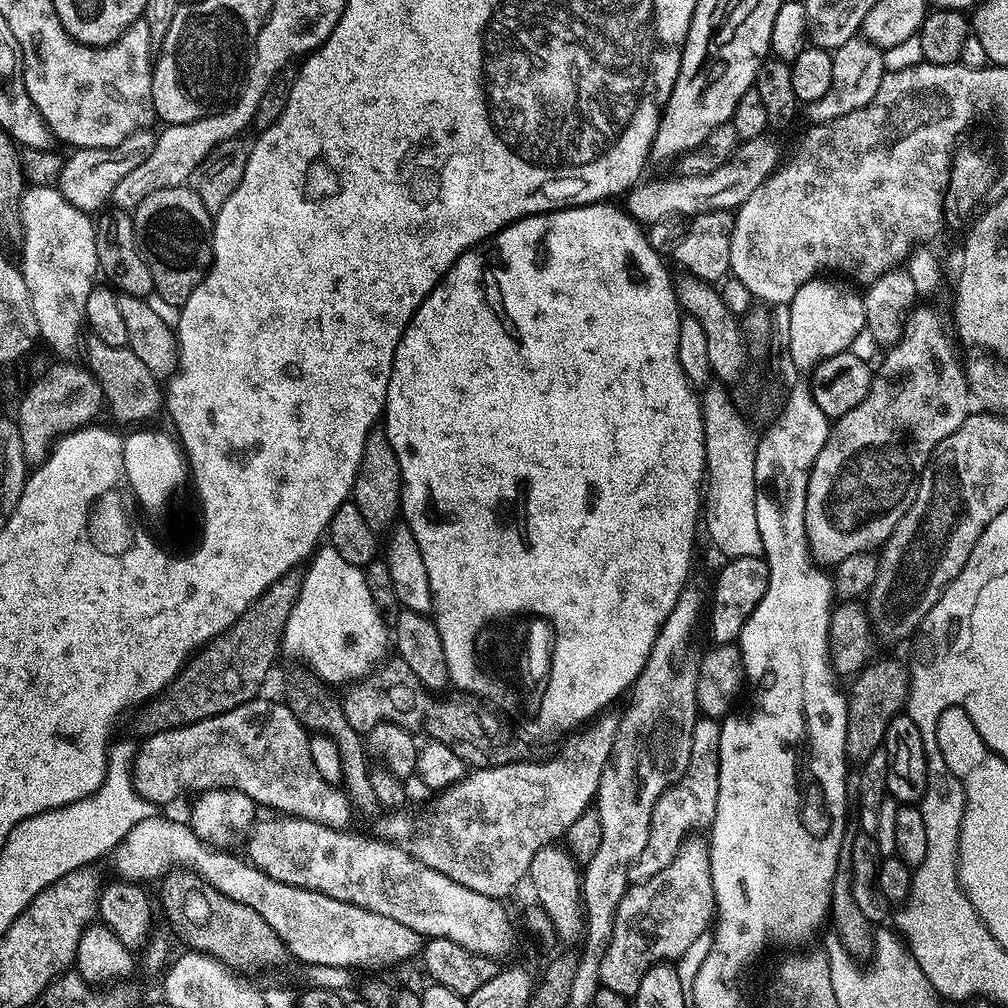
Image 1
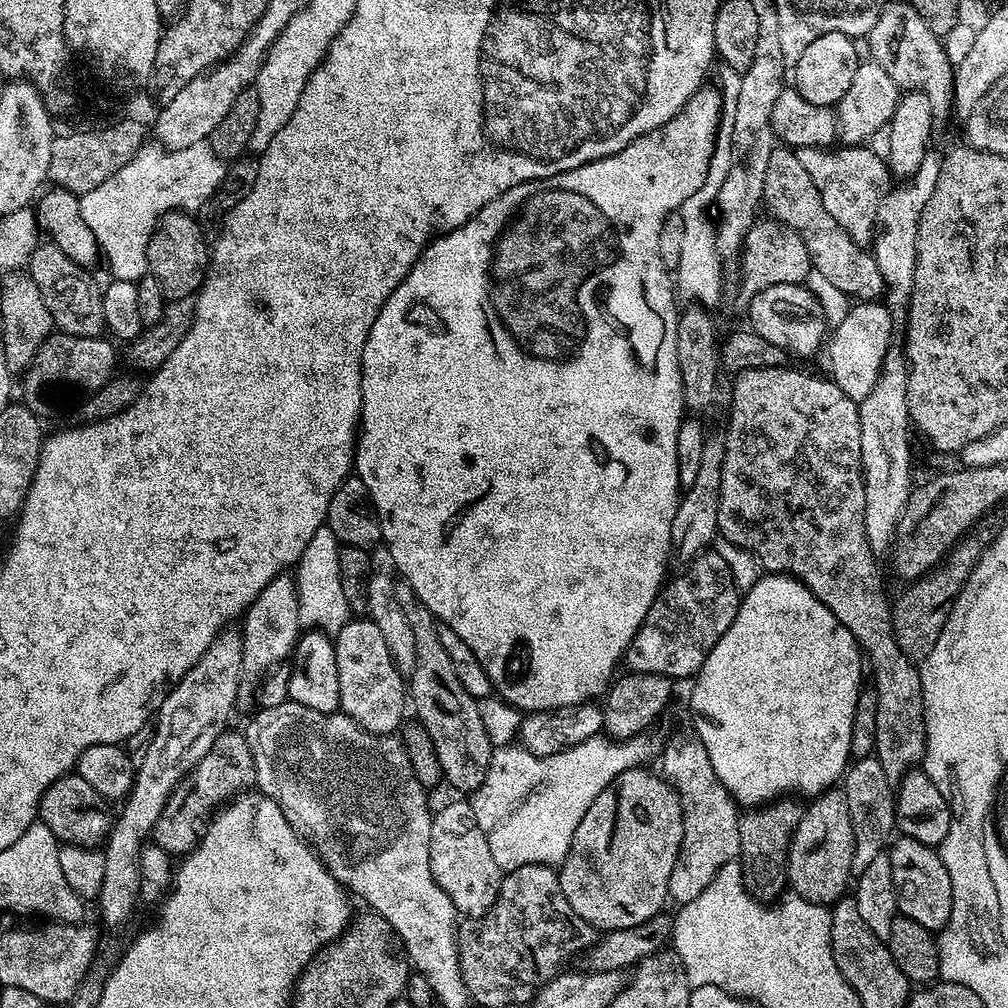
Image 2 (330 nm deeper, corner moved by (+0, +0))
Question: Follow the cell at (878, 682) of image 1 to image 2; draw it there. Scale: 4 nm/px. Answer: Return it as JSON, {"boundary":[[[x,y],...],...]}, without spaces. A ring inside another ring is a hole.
{"boundary":[[[957,543],[956,547],[948,553],[942,566],[920,577],[919,580],[909,583],[908,588],[900,597],[895,597],[892,604],[892,633],[908,659],[913,662],[921,662],[927,658],[934,644],[938,642],[938,636],[950,617],[951,608],[955,599],[958,598],[964,583],[975,570],[976,564],[980,563],[982,548],[976,544]]]}

